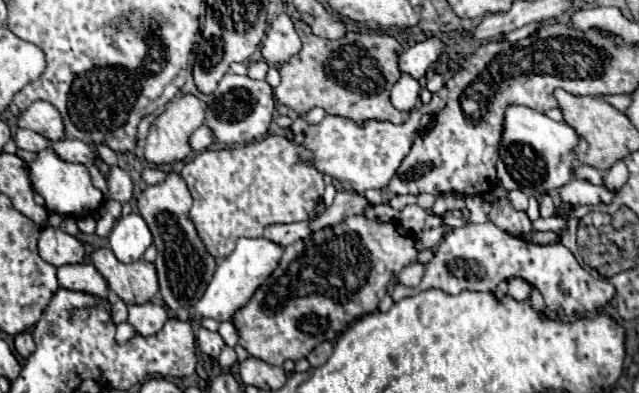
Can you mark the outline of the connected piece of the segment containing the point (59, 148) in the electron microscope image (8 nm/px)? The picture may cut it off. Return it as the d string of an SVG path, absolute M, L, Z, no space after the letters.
M62 139L62 141L54 141L52 149L66 161L72 163L84 163L84 165L92 165L98 159L98 153L92 149L92 145L78 141L78 139Z

